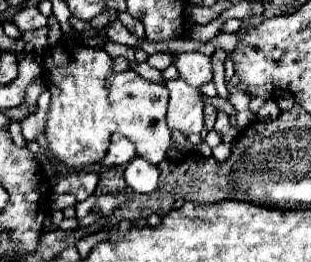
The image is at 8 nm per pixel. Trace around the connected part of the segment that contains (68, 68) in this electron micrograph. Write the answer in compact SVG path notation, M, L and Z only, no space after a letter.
M65 44L45 52L43 78L51 92L51 104L45 116L45 138L49 152L67 168L83 170L85 166L101 162L115 132L131 138L137 154L151 164L167 158L173 136L165 122L169 92L163 84L147 82L135 70L113 72L107 52L81 44Z

